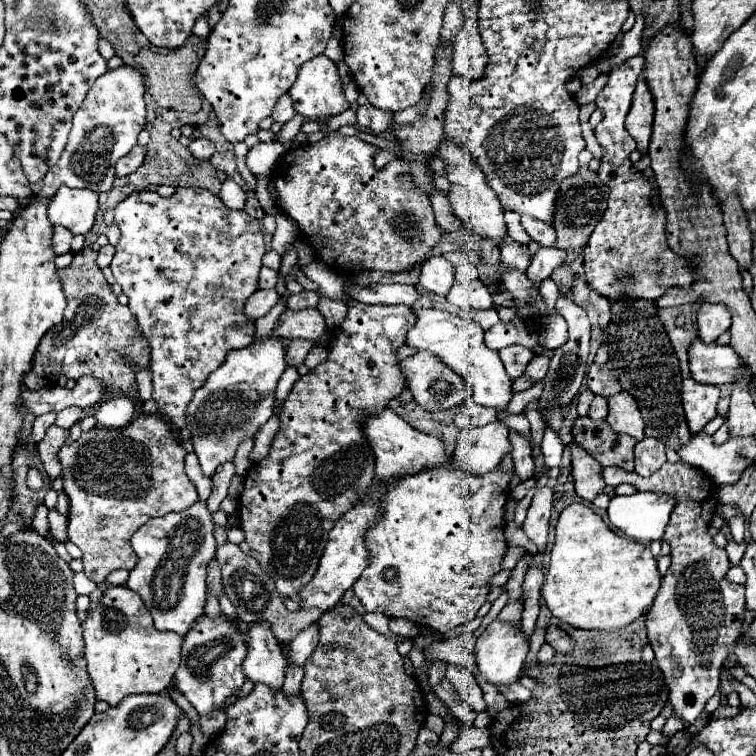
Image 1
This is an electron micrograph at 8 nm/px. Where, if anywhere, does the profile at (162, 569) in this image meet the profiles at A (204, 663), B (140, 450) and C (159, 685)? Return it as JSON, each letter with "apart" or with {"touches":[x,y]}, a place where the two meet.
{"A":{"touches":[192,624]},"B":{"touches":[144,524]},"C":{"touches":[151,614]}}

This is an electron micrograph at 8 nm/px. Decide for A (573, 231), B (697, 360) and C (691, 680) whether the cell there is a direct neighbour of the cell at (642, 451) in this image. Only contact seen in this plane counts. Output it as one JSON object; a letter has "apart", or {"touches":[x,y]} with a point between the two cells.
{"A":"apart","B":"apart","C":{"touches":[651,474]}}

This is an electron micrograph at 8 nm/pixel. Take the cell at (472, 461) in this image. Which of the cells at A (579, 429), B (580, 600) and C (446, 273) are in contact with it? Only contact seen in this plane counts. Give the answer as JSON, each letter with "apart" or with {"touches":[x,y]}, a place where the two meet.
{"A":"apart","B":"apart","C":"apart"}

